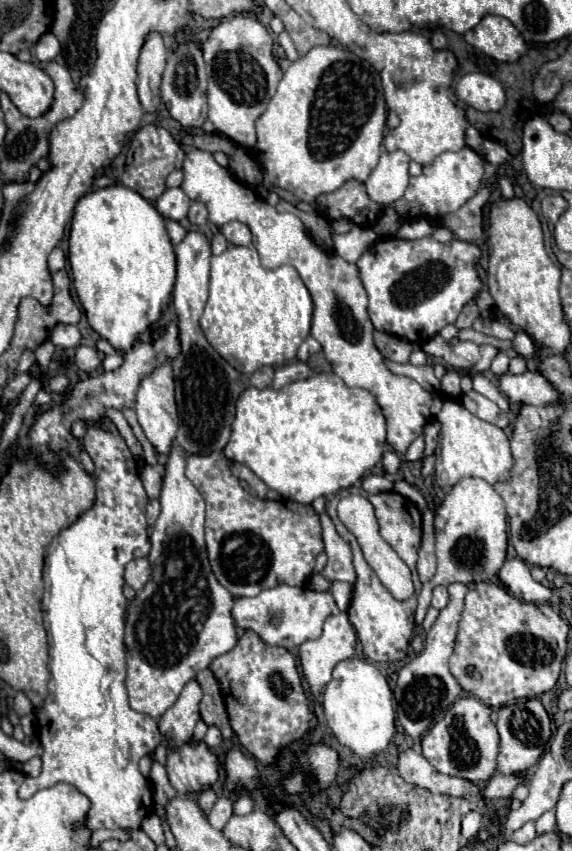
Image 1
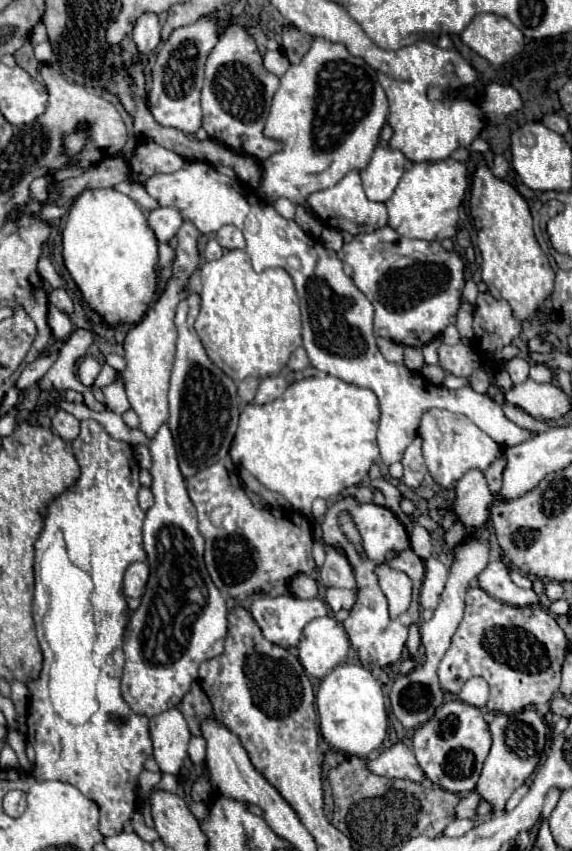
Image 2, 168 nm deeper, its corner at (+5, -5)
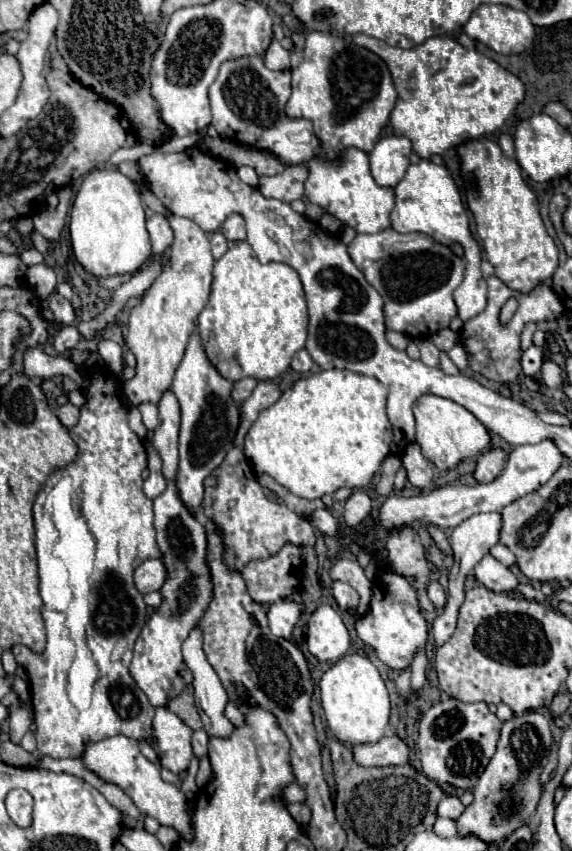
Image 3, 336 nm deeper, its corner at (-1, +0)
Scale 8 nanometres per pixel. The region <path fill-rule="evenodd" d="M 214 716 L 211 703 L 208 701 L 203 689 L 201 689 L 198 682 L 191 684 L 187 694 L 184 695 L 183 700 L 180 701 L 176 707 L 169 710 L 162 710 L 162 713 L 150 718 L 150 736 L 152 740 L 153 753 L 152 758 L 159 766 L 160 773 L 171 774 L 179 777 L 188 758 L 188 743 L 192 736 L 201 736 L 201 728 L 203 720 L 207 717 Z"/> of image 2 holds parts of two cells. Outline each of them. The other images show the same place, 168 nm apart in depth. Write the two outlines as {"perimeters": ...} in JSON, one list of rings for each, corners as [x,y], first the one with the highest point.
{"perimeters":[[[[197,681],[191,684],[190,689],[187,690],[187,694],[177,704],[176,709],[181,711],[192,736],[201,736],[200,725],[203,720],[214,716],[211,703]]],[[[172,707],[150,718],[152,758],[159,766],[160,773],[179,777],[188,758],[188,743],[192,738],[185,718],[179,709]]]]}

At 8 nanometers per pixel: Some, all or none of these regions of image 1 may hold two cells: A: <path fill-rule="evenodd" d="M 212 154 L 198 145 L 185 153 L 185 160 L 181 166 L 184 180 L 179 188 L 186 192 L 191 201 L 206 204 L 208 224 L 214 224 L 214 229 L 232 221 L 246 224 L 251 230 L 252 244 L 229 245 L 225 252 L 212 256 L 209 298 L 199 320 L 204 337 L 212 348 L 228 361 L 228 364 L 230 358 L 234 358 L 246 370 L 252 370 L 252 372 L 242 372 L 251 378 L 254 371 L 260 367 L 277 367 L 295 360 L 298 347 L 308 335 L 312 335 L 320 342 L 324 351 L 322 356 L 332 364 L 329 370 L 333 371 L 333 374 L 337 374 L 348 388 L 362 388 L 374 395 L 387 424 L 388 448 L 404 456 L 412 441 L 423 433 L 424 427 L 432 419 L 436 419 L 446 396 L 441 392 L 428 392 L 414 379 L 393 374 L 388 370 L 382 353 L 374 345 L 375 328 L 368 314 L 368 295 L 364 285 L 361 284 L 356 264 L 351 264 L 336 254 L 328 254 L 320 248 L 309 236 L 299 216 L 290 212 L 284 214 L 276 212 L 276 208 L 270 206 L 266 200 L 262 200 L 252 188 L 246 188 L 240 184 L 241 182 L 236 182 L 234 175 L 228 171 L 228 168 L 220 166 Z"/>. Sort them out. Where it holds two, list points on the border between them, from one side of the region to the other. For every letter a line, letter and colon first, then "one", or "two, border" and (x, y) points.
A: two, border (252, 243), (264, 267), (272, 268), (289, 263), (299, 275), (313, 302), (310, 334)

